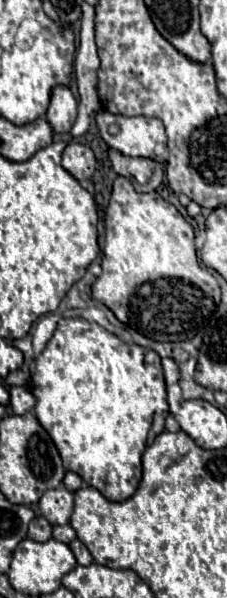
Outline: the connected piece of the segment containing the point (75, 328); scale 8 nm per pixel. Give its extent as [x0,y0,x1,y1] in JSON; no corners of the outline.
[31,317,169,501]

